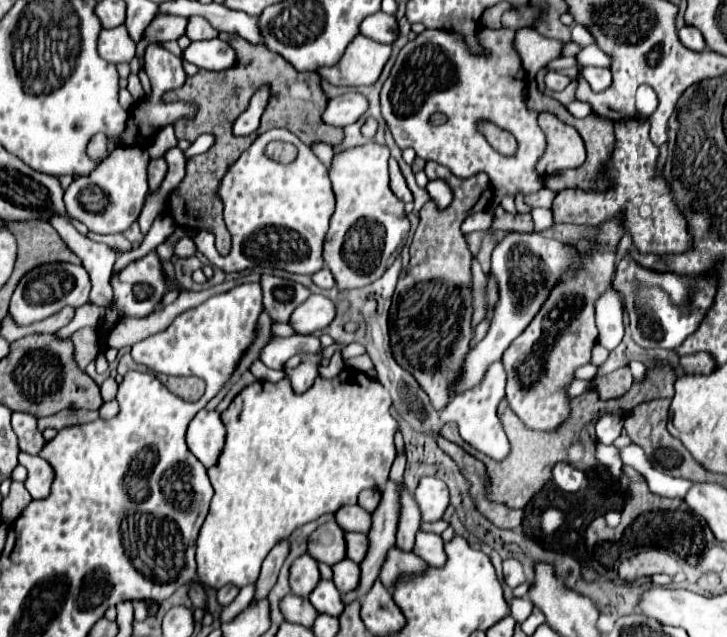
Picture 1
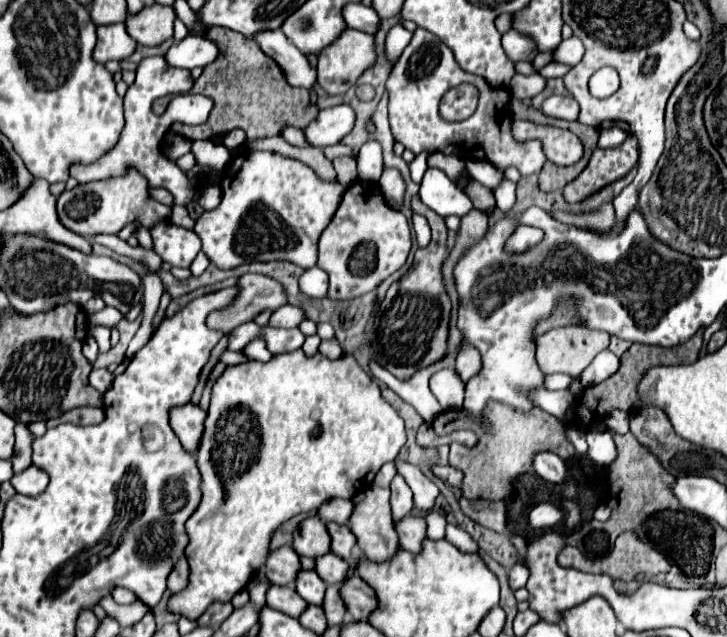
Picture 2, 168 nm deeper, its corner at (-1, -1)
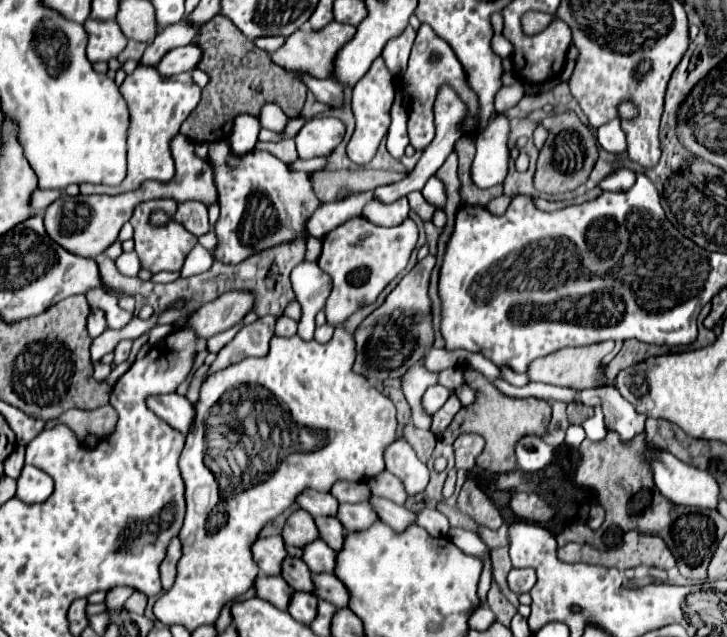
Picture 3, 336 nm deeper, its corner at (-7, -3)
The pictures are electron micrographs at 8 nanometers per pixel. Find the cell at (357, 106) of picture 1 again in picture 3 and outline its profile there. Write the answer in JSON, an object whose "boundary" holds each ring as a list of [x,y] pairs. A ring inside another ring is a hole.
{"boundary":[[[334,117],[324,119],[310,119],[304,123],[304,127],[294,137],[296,151],[300,159],[312,159],[312,157],[324,157],[328,155],[344,137],[344,125],[342,121]]]}

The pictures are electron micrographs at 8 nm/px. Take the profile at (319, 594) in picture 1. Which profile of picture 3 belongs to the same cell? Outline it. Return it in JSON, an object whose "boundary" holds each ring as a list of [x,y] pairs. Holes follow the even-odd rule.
{"boundary":[[[286,557],[282,561],[282,577],[294,591],[308,591],[308,593],[314,591],[312,573],[310,569],[306,569],[306,563],[302,559]]]}

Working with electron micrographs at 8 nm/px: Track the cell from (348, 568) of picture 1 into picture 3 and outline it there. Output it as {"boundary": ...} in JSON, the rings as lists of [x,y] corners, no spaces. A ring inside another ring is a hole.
{"boundary":[[[316,539],[312,543],[308,543],[304,549],[302,561],[308,565],[308,569],[316,575],[316,573],[332,573],[334,571],[334,557],[336,551],[332,551],[324,541]]]}

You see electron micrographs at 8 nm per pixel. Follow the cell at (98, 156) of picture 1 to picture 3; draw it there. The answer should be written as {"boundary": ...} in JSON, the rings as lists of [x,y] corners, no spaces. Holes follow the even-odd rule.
{"boundary":[[[138,65],[132,75],[126,75],[124,83],[120,85],[120,93],[126,99],[130,111],[130,127],[128,127],[128,173],[126,179],[118,187],[80,187],[82,195],[106,193],[118,195],[132,189],[138,189],[140,183],[148,179],[156,181],[170,181],[174,177],[174,159],[170,153],[170,141],[178,135],[182,121],[194,111],[200,101],[200,89],[192,81],[192,73],[178,73],[174,77],[162,77],[154,67]]]}

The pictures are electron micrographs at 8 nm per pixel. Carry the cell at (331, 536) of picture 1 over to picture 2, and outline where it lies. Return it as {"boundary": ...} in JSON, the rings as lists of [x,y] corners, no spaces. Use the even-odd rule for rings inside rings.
{"boundary":[[[308,517],[306,521],[302,521],[300,529],[294,535],[294,549],[302,555],[302,557],[322,557],[328,555],[332,537],[328,533],[326,523],[320,517]]]}

